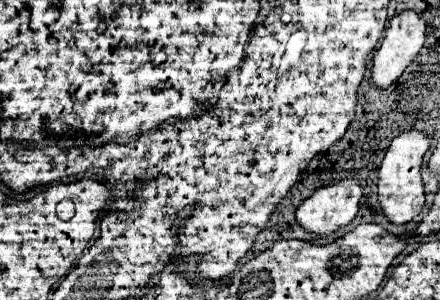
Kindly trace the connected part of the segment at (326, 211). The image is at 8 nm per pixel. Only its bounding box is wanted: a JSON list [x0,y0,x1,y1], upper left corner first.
[297,172,363,236]

